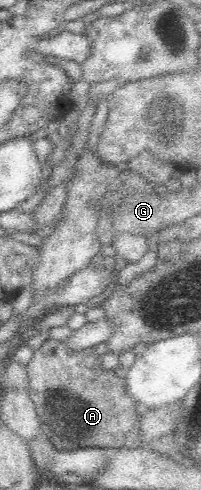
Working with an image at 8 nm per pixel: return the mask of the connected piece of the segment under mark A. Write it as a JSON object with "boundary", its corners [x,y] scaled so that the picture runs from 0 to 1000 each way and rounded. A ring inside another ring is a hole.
{"boundary":[[[244,688],[164,718],[154,737],[129,741],[134,759],[134,802],[174,824],[189,851],[199,886],[244,894],[244,902],[294,920],[348,920],[418,914],[577,914],[577,916],[687,916],[706,908],[697,884],[697,847],[672,837],[672,816],[622,796],[622,771],[572,765],[567,755],[532,757],[502,747],[502,724],[483,724],[463,708],[408,714],[363,714],[333,706],[323,694],[249,692]]]}

